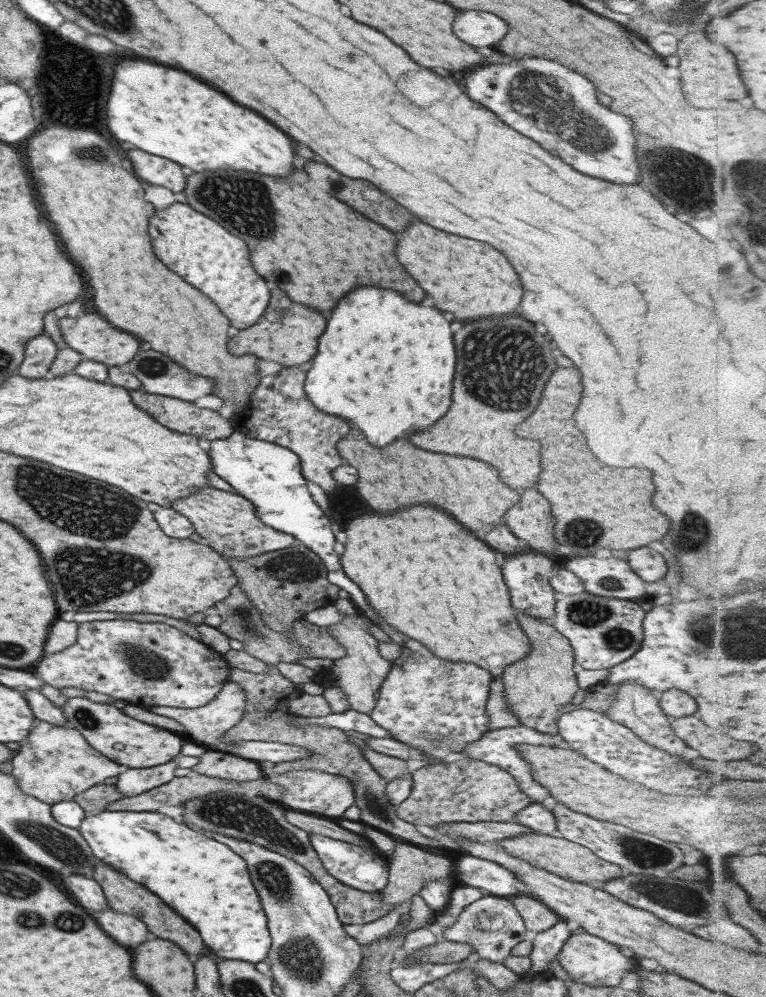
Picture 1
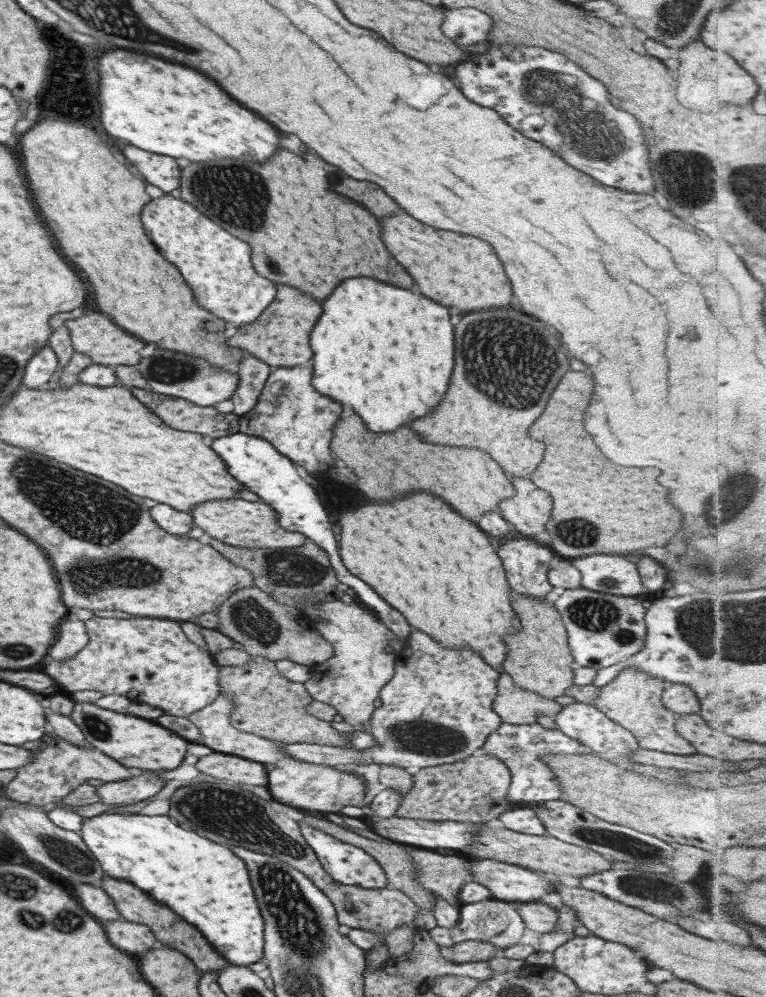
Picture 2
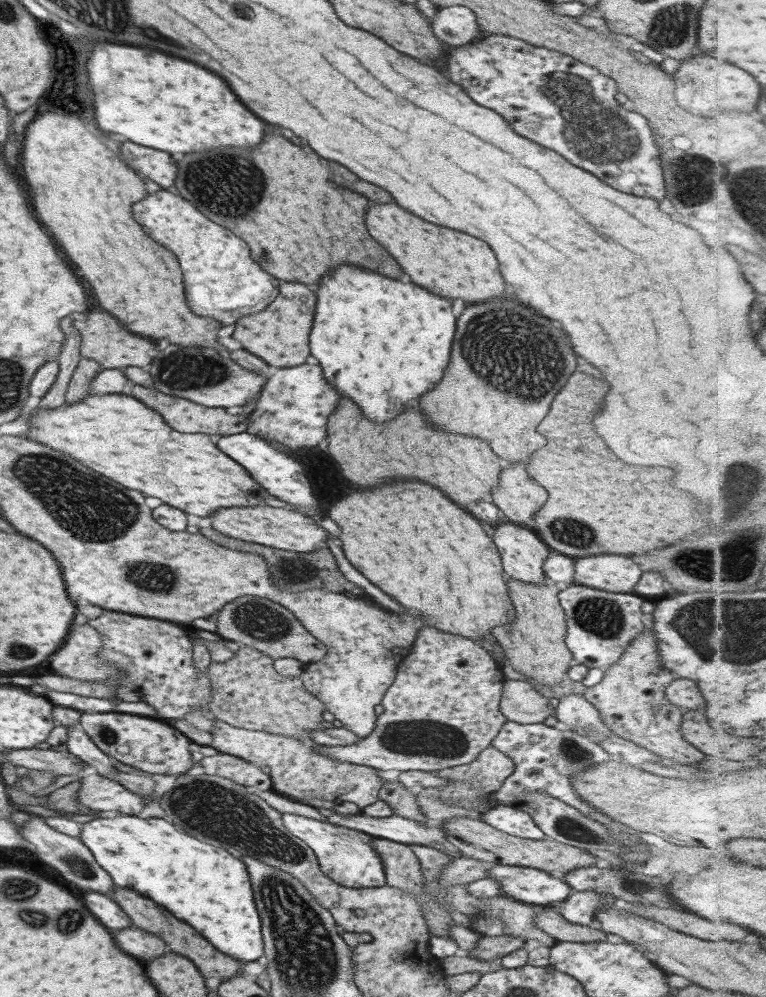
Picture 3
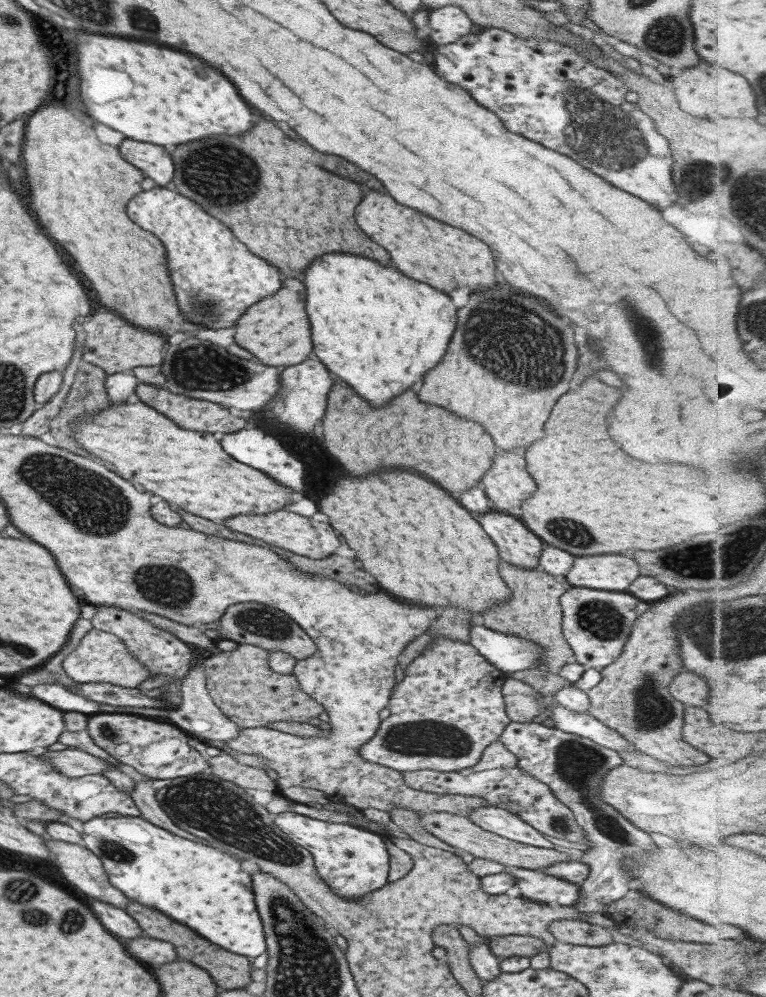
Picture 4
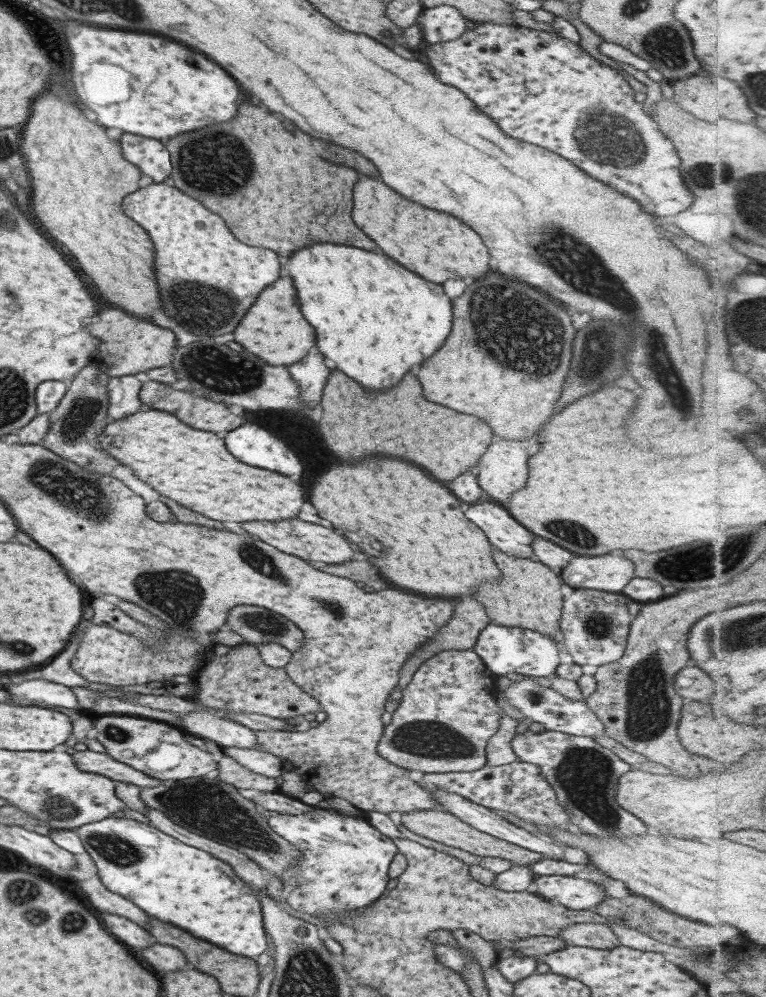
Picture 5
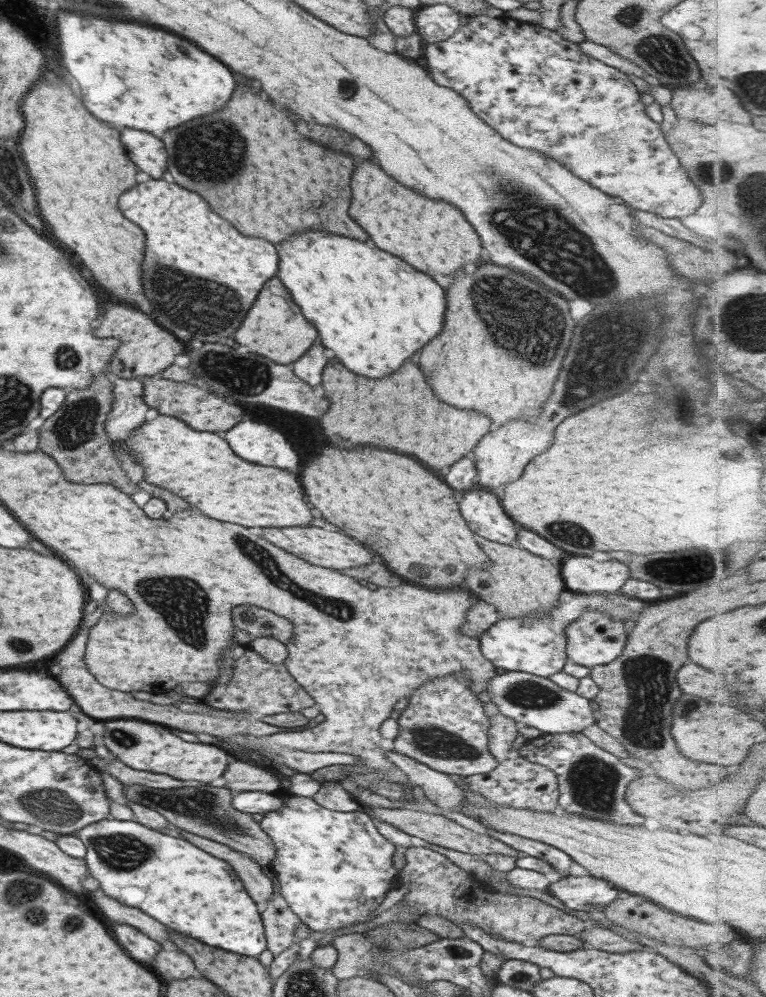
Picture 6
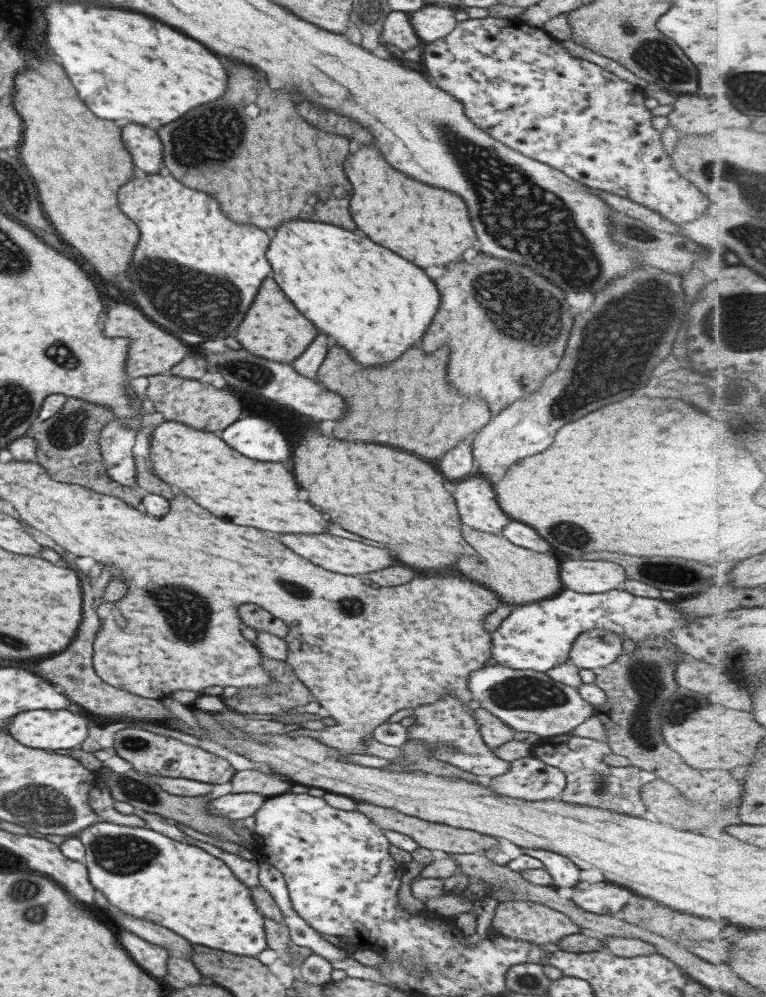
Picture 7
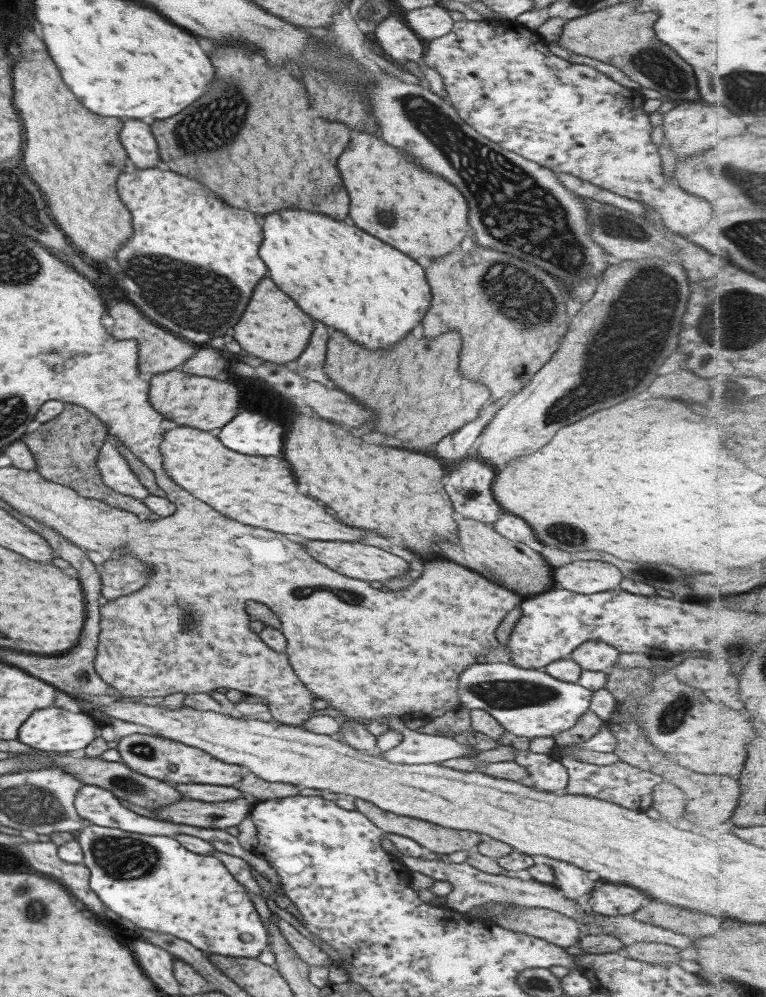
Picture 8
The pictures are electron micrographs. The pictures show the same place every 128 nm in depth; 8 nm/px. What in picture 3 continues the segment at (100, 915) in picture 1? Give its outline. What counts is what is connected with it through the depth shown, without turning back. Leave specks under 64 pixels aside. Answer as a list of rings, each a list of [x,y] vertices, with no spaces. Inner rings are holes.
[[[133,928],[119,930],[119,932],[115,932],[113,938],[117,940],[117,946],[123,952],[133,954],[137,958],[145,958],[145,960],[153,960],[153,958],[163,956],[163,954],[169,952],[169,948],[163,940],[159,940],[153,934],[141,932],[141,930],[133,930]]]

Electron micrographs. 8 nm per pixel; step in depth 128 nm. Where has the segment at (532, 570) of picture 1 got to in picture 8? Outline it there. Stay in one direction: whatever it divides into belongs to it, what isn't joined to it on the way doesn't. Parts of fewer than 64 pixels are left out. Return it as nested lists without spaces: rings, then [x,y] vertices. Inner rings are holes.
[[[472,453],[471,455],[446,466],[445,492],[455,512],[461,516],[491,525],[499,518],[502,508],[493,498],[491,485],[494,482],[495,472],[491,465]]]

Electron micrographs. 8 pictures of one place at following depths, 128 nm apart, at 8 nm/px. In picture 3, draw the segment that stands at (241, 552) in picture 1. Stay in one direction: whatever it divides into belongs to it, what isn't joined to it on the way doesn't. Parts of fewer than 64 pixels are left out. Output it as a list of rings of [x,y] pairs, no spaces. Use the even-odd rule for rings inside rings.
[[[243,506],[241,508],[223,508],[221,512],[211,512],[204,522],[215,531],[237,540],[253,542],[289,552],[313,552],[323,547],[327,540],[327,530],[319,528],[311,517],[292,510],[265,506]]]

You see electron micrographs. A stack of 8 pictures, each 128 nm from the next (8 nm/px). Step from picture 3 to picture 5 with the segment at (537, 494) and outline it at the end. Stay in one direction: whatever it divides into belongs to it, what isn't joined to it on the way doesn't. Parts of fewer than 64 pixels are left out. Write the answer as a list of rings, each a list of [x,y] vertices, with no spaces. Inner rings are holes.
[[[493,436],[494,439],[487,445],[485,454],[477,459],[476,482],[482,490],[485,498],[504,505],[509,500],[511,492],[521,489],[527,478],[527,458],[533,456],[535,452],[539,452],[539,444],[537,438],[527,438],[521,442],[513,441],[511,446],[510,440]],[[523,446],[523,448],[521,448]]]

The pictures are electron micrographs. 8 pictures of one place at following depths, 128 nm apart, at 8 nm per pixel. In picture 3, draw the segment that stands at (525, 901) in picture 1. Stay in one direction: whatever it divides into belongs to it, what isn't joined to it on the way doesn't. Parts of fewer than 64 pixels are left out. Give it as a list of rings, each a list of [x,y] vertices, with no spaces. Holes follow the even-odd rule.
[[[543,907],[533,916],[535,926],[545,934],[552,936],[555,942],[603,942],[605,933],[595,925],[578,925],[567,922],[558,912],[550,907]]]

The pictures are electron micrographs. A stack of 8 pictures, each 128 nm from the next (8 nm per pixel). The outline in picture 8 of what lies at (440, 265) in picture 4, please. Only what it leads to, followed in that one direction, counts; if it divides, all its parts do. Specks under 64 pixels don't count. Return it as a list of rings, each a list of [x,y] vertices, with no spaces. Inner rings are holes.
[[[353,132],[353,140],[349,140],[337,160],[337,170],[341,172],[341,180],[349,194],[349,216],[353,218],[353,224],[371,236],[385,238],[383,242],[391,244],[399,252],[411,258],[427,256],[431,260],[433,256],[447,254],[447,250],[457,246],[465,236],[463,232],[467,230],[467,204],[457,188],[441,180],[441,176],[431,174],[411,162],[409,156],[401,154],[399,148],[385,144],[377,132]]]

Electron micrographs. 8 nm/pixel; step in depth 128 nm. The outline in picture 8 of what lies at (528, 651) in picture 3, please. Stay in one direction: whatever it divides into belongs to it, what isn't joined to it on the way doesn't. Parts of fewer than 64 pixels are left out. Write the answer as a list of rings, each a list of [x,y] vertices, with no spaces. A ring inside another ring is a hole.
[[[462,517],[456,522],[457,539],[449,541],[435,539],[437,548],[441,550],[442,559],[453,561],[482,577],[513,591],[521,598],[543,593],[555,587],[552,580],[552,567],[542,560],[540,552],[531,550],[526,544],[509,540],[494,530],[492,525]]]

